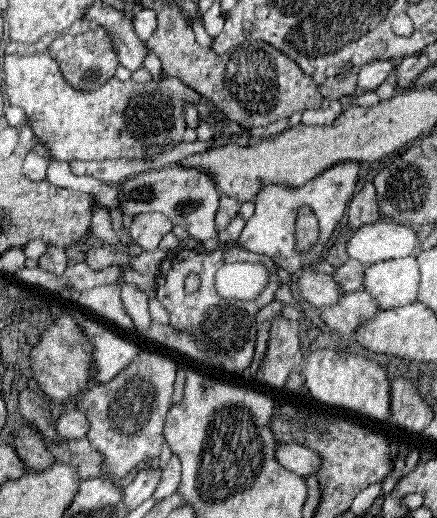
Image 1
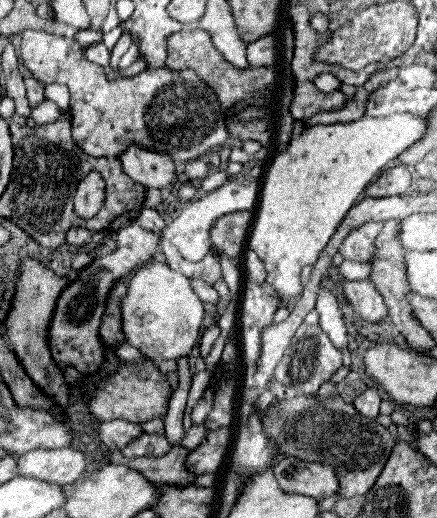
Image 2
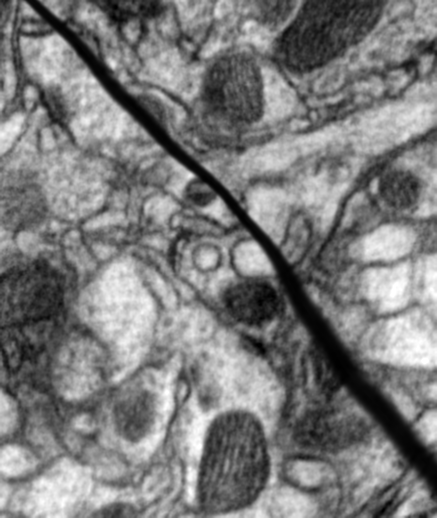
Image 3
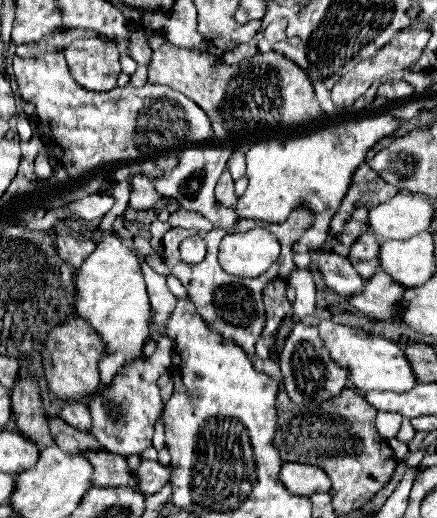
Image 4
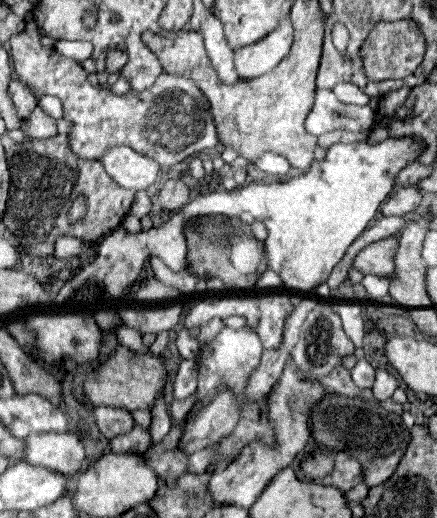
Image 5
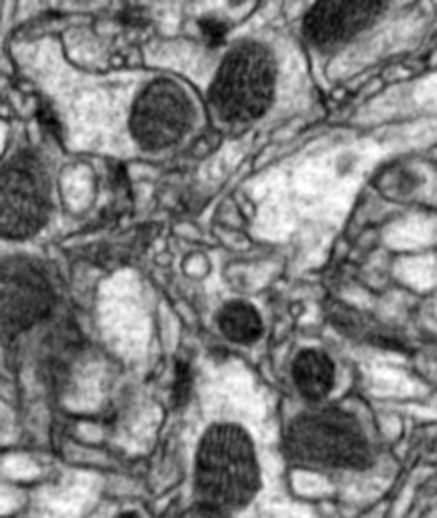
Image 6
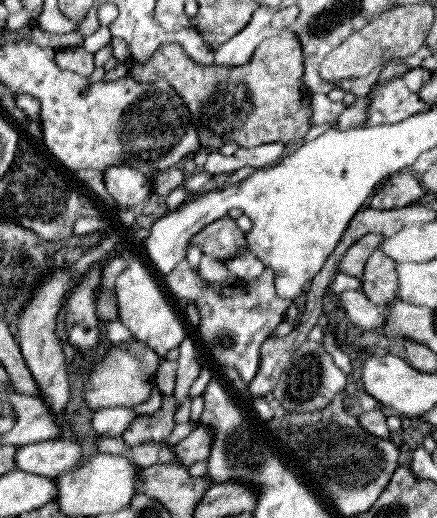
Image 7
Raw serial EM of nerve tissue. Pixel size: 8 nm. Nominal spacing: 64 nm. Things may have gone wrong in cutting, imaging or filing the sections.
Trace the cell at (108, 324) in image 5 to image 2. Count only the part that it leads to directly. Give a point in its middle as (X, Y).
(111, 328)

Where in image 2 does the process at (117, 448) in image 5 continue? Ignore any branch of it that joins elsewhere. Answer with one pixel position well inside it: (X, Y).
(149, 445)

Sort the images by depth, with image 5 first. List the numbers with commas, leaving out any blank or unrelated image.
5, 2, 7, 6, 4, 3, 1

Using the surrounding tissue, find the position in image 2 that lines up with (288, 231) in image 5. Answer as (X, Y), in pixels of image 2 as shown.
(272, 215)

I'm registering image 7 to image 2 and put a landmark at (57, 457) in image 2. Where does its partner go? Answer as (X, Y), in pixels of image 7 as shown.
(59, 448)

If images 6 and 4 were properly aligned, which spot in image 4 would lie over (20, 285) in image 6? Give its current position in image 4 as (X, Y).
(13, 253)

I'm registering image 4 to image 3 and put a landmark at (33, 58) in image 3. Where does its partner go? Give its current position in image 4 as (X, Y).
(28, 84)

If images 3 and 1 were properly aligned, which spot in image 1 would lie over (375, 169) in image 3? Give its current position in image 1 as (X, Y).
(382, 168)

